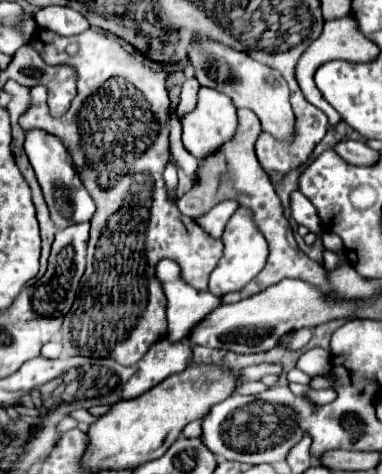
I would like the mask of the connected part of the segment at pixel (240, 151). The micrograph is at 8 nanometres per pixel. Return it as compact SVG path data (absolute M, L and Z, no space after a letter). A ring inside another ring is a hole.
M239 108L237 110L237 118L239 118L239 126L237 132L231 140L227 140L215 154L207 156L201 160L199 164L199 172L197 172L197 180L193 182L193 186L187 190L187 194L177 202L181 214L189 216L189 218L197 218L203 212L209 212L215 204L225 202L225 200L235 200L239 206L245 206L253 212L253 222L259 228L259 232L265 236L267 244L269 244L269 258L265 268L253 278L253 282L249 282L245 288L237 290L237 292L227 292L221 296L223 302L235 302L241 300L245 296L251 296L263 288L267 288L273 282L279 282L283 278L297 278L303 280L315 288L325 288L327 280L325 280L325 268L321 262L313 262L309 260L299 248L297 242L293 238L291 226L287 222L287 218L283 216L283 206L273 190L273 184L267 176L267 172L263 172L261 164L257 162L255 156L255 140L261 132L261 122L255 116L255 112L247 110L247 108Z

